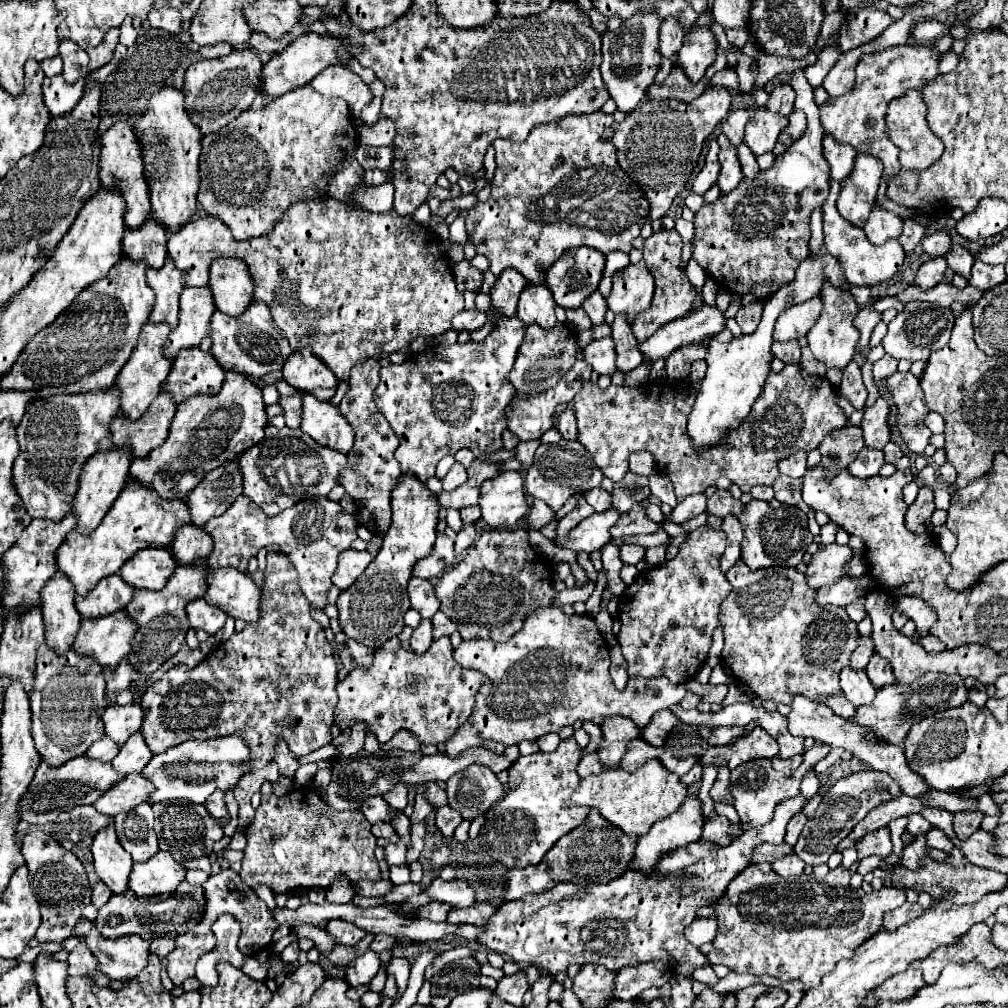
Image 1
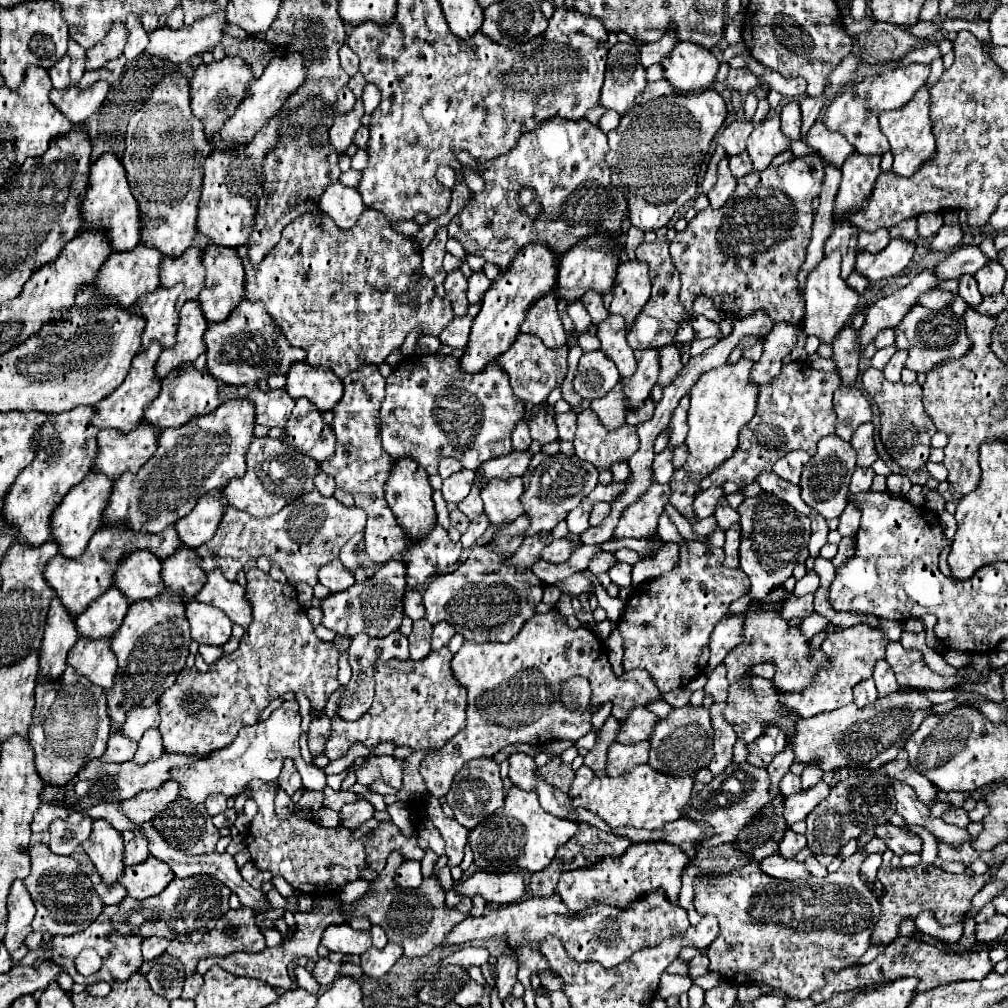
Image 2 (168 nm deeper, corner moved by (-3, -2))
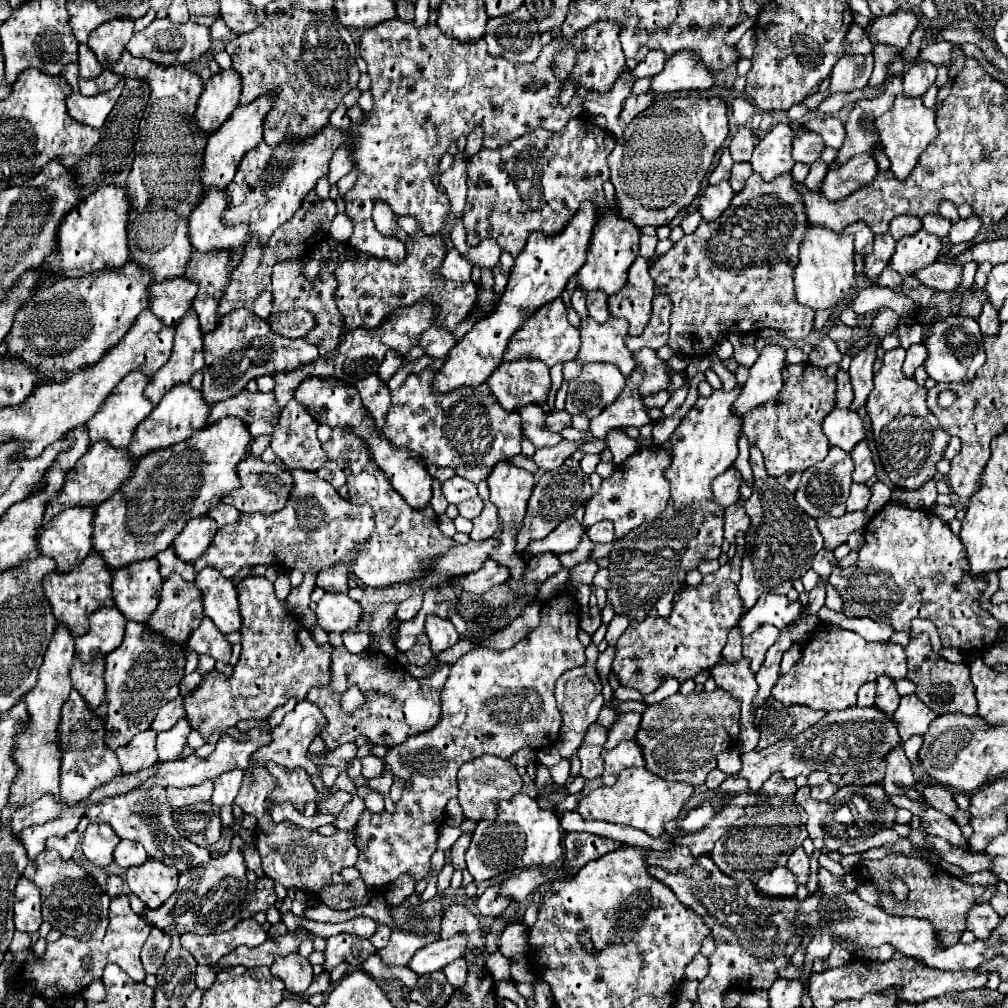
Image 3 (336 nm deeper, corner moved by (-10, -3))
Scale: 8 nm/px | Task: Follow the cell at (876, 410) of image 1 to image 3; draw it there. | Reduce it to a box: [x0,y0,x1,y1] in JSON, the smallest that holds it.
[850,440,874,484]

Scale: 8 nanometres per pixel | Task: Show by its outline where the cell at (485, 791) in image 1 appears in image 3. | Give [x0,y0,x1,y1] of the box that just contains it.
[458,756,522,820]

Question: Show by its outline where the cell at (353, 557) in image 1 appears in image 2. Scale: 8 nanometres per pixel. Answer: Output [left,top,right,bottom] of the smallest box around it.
[319,559,355,593]

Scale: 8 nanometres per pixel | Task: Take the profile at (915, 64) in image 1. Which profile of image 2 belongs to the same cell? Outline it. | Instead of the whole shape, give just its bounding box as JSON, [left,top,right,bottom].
[821,63,929,155]

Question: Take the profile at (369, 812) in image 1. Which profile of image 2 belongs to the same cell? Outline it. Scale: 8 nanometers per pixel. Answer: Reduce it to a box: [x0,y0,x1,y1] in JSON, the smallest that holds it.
[341,799,375,829]

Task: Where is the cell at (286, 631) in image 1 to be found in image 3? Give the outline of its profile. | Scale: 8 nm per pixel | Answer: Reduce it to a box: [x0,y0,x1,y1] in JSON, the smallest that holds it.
[184,576,332,740]

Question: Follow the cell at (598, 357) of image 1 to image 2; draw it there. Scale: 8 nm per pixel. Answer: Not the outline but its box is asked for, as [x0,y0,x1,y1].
[573,349,621,399]

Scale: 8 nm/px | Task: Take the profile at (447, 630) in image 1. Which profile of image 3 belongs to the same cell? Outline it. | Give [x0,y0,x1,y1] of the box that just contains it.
[424,614,458,654]

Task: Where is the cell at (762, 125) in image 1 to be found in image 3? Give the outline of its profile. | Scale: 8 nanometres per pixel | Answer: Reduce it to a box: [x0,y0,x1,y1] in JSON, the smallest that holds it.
[752,124,796,180]

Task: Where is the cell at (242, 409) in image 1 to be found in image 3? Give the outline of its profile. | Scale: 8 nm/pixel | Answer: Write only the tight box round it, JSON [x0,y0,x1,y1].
[92,418,250,572]

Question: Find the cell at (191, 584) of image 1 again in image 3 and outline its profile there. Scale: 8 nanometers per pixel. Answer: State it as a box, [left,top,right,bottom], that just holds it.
[104,622,186,752]

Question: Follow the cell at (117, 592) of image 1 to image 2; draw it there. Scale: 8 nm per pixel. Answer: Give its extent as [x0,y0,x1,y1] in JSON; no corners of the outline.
[75,587,127,637]

